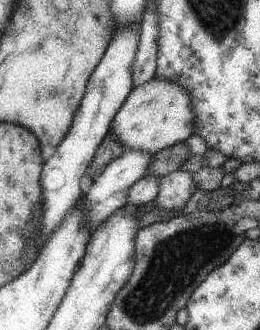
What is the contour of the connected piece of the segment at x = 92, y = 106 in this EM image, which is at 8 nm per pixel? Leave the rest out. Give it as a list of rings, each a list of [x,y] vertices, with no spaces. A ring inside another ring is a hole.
[[[135,24],[129,28],[116,28],[107,50],[103,53],[101,62],[95,67],[87,81],[83,100],[75,111],[69,132],[63,138],[63,142],[57,146],[53,156],[43,163],[41,171],[43,214],[41,214],[41,230],[37,238],[37,244],[39,244],[37,253],[45,246],[47,238],[51,238],[51,234],[61,226],[69,210],[77,206],[82,196],[81,177],[88,171],[97,146],[112,130],[112,122],[117,112],[135,87],[131,66],[139,50],[139,34],[141,34],[140,26],[135,26]]]

